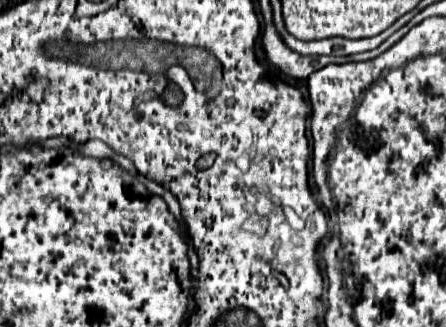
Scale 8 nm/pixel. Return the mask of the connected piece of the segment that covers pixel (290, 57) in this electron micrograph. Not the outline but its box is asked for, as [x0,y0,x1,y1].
[263,16,319,78]

